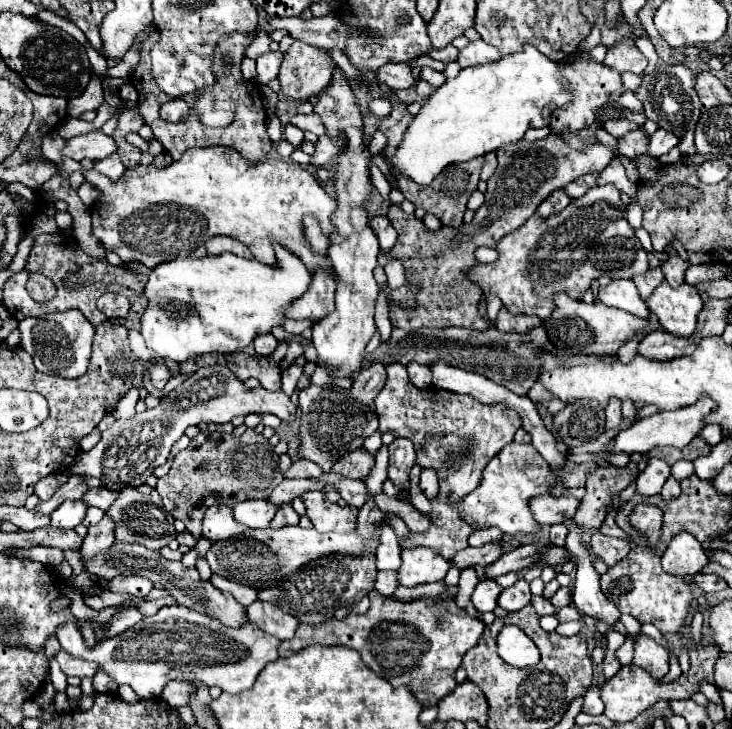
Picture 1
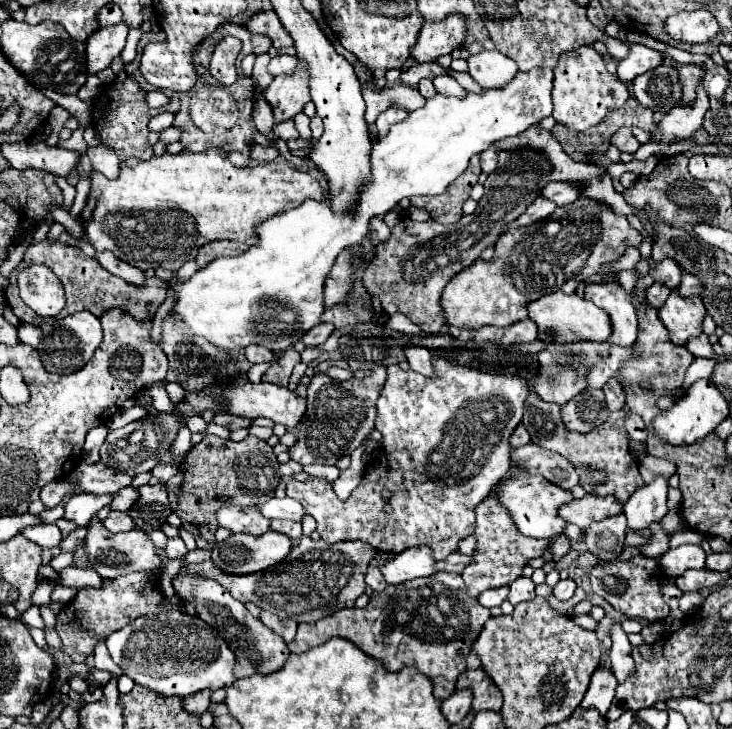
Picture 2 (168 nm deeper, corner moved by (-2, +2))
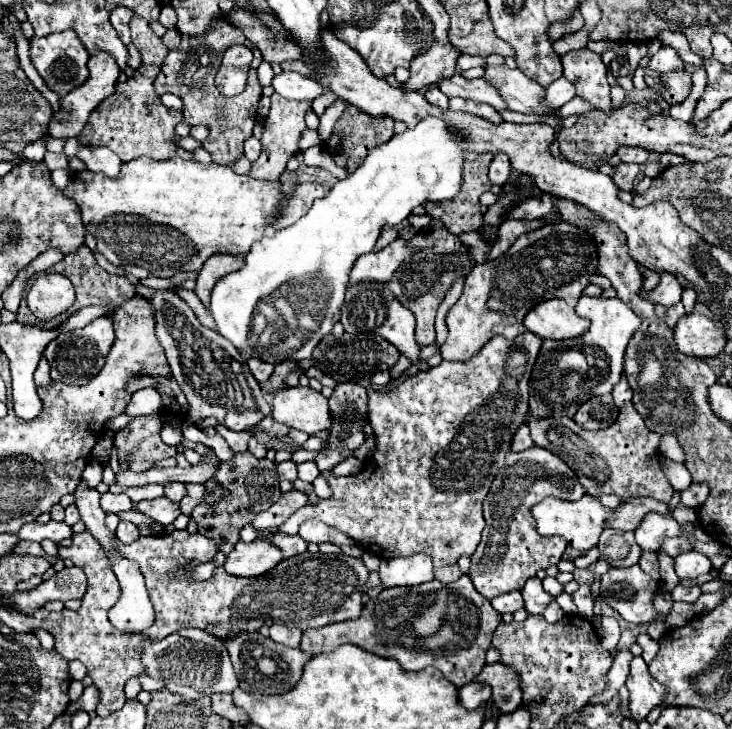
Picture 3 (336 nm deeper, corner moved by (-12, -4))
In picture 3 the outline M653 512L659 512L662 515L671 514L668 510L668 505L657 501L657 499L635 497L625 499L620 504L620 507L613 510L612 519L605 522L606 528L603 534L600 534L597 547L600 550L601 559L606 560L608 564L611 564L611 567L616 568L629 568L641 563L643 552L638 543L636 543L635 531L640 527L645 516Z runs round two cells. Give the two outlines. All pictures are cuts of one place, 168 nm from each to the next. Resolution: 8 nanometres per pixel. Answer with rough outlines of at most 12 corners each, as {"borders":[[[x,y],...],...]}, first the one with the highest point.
{"borders":[[[630,497],[613,510],[605,526],[635,532],[653,512],[671,514],[657,499]],[[605,528],[597,545],[611,567],[642,561],[635,532]]]}

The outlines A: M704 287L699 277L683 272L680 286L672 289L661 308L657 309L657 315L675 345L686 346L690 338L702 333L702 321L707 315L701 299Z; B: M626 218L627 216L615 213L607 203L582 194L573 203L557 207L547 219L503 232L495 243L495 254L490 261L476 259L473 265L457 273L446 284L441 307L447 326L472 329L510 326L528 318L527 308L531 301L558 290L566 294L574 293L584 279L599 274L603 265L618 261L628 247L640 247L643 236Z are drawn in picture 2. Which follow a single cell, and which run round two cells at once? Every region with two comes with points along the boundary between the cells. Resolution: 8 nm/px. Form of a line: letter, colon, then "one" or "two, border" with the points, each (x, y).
A: two, border (677, 288), (684, 296), (695, 294), (700, 296)
B: one

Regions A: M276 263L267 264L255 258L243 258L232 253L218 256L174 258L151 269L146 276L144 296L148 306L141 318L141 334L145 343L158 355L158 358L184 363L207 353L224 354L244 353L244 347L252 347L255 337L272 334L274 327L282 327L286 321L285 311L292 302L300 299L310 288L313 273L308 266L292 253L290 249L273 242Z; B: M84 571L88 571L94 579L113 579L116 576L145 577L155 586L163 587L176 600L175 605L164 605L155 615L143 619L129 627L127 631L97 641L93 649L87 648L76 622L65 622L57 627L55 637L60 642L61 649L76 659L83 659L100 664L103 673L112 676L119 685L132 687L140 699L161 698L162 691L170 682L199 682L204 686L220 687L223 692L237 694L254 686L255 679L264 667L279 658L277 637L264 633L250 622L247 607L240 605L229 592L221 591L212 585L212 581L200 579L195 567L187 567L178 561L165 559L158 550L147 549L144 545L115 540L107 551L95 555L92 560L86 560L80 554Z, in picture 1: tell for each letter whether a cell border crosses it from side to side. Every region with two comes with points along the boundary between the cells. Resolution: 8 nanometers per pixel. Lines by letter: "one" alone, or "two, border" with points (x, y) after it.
A: one
B: two, border (176, 602), (216, 618), (226, 626), (239, 627), (249, 622)

